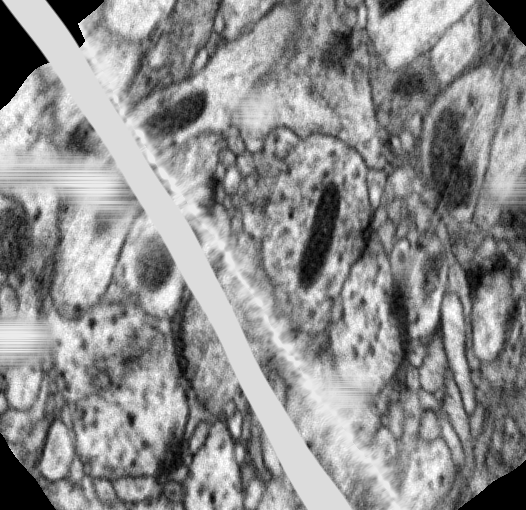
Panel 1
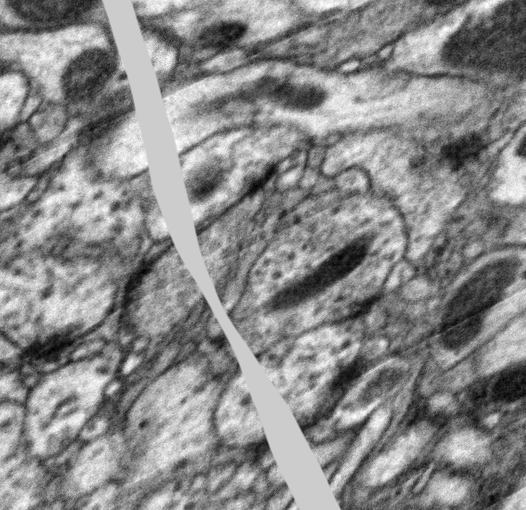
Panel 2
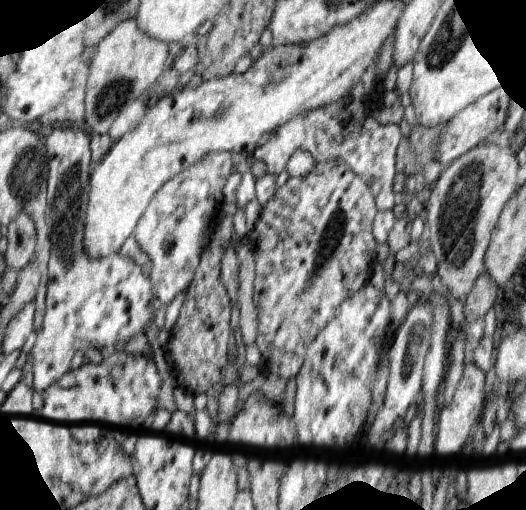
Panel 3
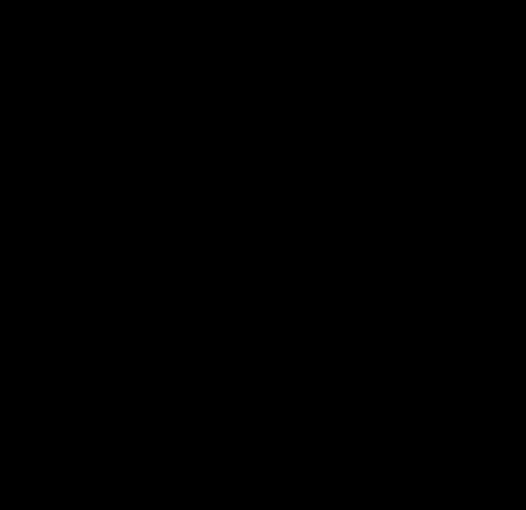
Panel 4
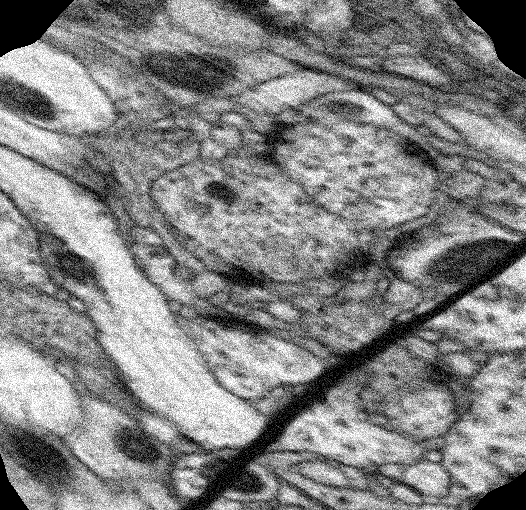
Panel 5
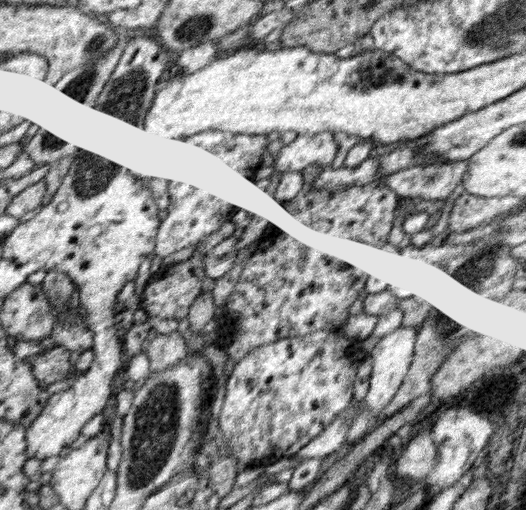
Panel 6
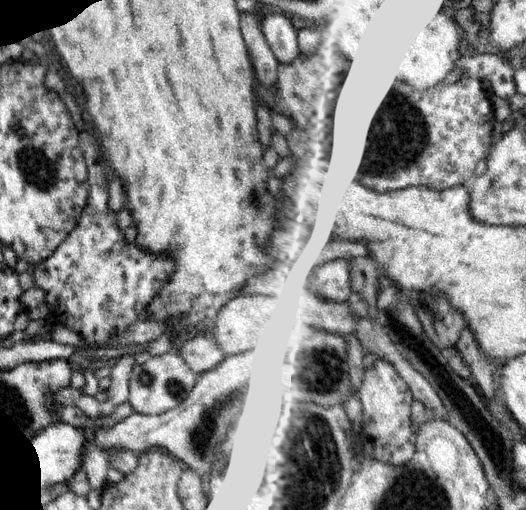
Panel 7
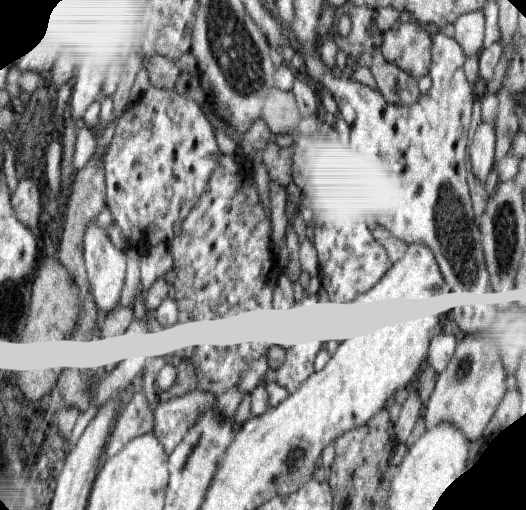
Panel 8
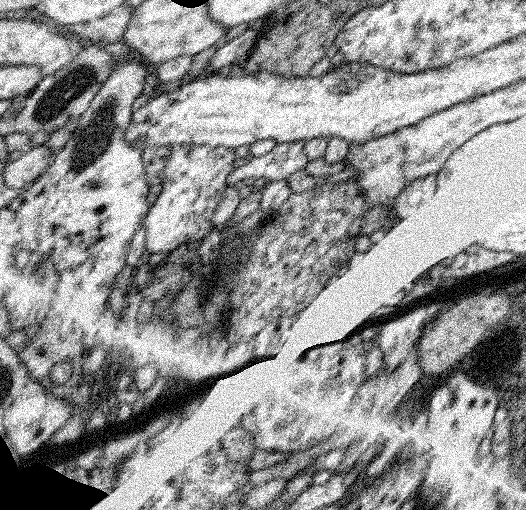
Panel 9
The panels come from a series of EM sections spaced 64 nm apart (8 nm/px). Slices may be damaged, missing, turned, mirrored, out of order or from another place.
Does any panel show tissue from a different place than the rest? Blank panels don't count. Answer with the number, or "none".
7

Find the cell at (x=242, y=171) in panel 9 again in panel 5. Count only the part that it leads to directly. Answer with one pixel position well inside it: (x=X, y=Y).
(x=159, y=269)

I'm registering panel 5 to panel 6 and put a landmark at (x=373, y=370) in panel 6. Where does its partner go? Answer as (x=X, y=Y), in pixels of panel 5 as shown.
(x=285, y=109)

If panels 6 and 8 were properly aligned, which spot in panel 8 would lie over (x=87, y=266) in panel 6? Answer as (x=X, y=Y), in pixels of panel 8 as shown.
(x=392, y=130)

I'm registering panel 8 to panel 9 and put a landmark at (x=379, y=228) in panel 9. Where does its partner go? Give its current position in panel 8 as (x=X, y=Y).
(x=181, y=372)

